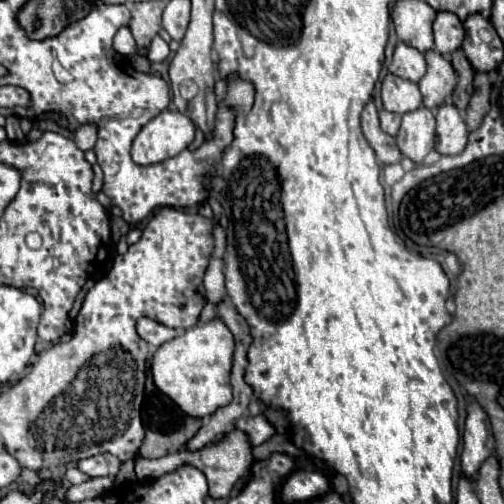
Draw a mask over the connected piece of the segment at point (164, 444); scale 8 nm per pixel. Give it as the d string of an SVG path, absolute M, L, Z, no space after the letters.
M156 391L146 395L142 405L146 437L136 457L158 459L164 457L166 453L176 453L200 429L200 419L182 415L176 405L166 401L168 399L156 395Z

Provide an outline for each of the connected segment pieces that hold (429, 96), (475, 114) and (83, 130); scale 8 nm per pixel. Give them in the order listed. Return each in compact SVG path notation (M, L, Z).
M432 49L426 53L426 63L428 71L418 85L424 97L424 105L428 109L434 109L440 107L440 103L444 103L452 95L456 87L456 71L452 69L450 61L444 55Z
M478 71L476 77L474 77L474 93L472 93L470 103L466 107L466 113L464 113L464 121L466 121L470 131L480 127L484 115L488 113L488 107L490 107L490 83L488 83L488 75Z
M84 123L80 127L74 129L74 143L82 149L82 151L88 151L94 147L96 143L96 137L98 137L98 131L96 131L96 125L94 123Z

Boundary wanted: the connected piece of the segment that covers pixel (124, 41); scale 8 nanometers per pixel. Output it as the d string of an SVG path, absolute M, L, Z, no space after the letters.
M122 27L122 29L116 33L112 47L114 47L116 53L124 55L126 59L132 59L132 57L134 57L134 53L136 53L136 43L134 43L132 33L130 33L128 27Z

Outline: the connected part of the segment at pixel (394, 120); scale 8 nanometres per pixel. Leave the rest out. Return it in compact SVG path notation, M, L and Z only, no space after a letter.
M386 109L380 111L380 125L382 125L382 131L386 131L388 135L396 135L398 129L400 129L400 115L398 113L390 113Z

